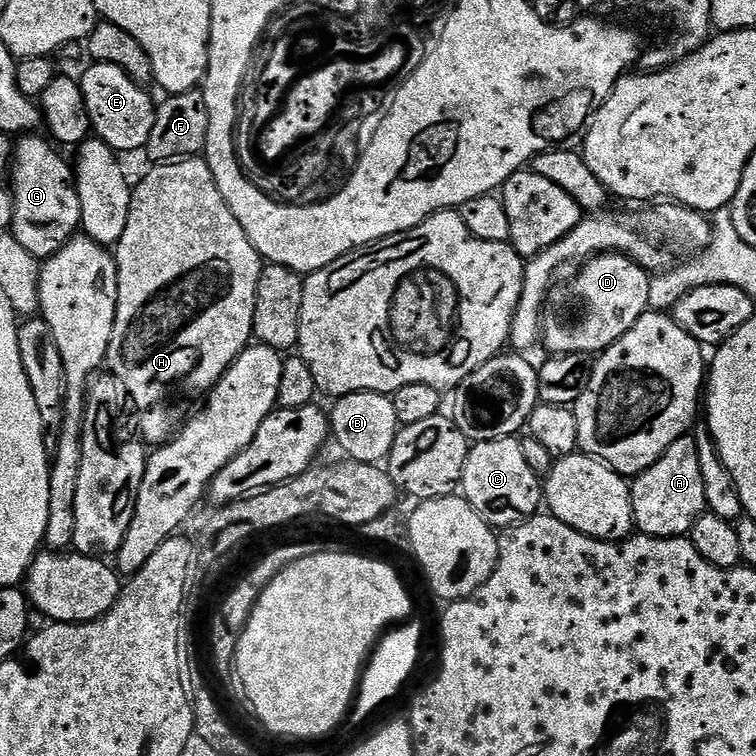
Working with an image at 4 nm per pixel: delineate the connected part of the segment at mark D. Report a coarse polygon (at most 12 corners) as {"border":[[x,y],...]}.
{"border":[[594,256],[542,344],[605,352],[649,311],[649,273]]}

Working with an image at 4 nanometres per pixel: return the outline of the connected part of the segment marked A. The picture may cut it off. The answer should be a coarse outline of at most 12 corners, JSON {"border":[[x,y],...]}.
{"border":[[691,435],[635,477],[645,536],[687,537],[708,503]]}

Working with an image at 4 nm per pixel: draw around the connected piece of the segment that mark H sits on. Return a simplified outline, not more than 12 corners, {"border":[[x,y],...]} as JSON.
{"border":[[207,160],[155,165],[114,245],[106,364],[200,397],[253,339],[262,257]]}

